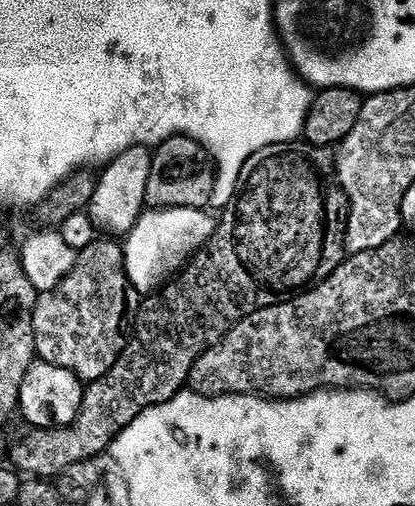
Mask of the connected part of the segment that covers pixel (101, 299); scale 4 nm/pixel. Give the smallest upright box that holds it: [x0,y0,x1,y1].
[31,240,129,384]

